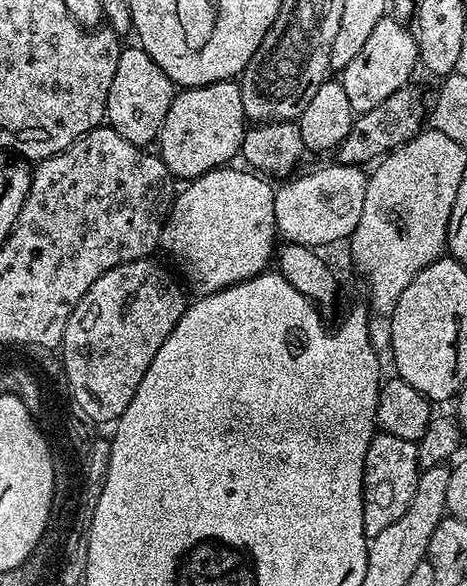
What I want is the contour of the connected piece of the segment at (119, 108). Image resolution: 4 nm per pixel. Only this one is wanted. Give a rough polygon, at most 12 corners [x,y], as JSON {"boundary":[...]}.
{"boundary":[[132,44],[120,49],[106,121],[135,146],[159,137],[177,87]]}

